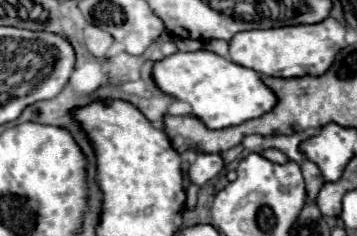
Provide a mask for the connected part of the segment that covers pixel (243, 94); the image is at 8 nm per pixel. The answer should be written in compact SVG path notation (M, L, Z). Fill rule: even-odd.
M200 49L194 53L178 51L170 57L164 57L154 65L154 81L164 93L190 103L192 115L202 119L208 129L240 125L248 119L272 111L272 107L278 101L274 91L268 85L264 85L260 73L236 65L208 49Z

